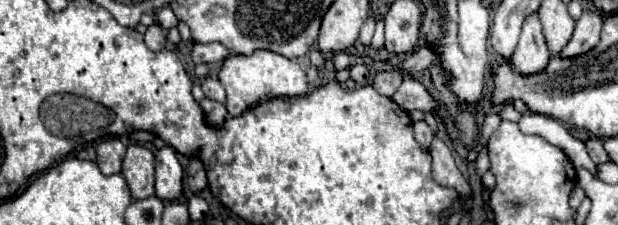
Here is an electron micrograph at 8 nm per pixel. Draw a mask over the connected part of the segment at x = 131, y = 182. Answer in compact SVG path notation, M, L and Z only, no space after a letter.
M132 144L122 162L122 176L126 178L134 200L154 196L154 152Z

